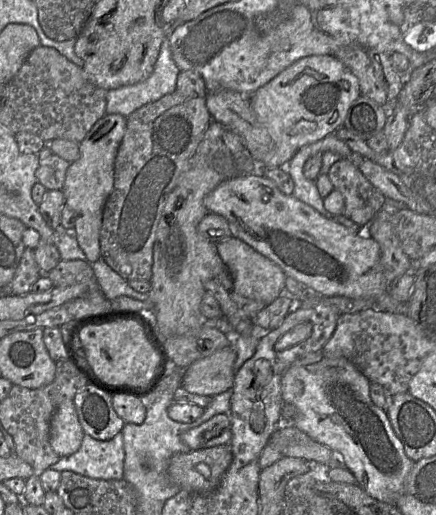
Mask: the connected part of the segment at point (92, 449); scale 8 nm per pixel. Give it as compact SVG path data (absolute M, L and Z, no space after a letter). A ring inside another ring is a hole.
M122 433L107 441L94 439L88 434L84 434L79 450L72 455L61 457L49 469L59 472L72 471L93 479L121 480L124 476L124 461L125 450Z

